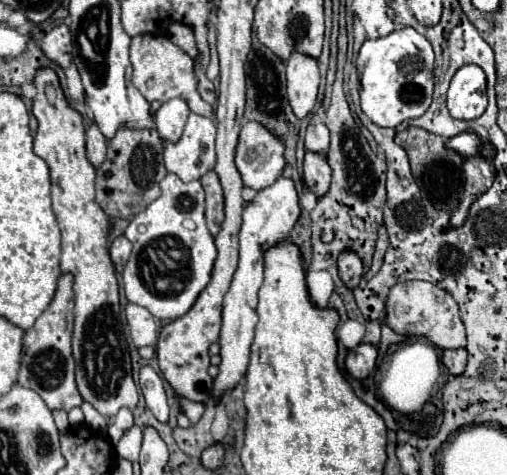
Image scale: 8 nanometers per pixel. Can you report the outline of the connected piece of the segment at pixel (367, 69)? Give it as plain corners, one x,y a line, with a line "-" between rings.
403,27
387,37
367,39
357,57
357,73
361,77
361,109
379,127
397,127
405,119
421,117
433,97
433,47
413,27

